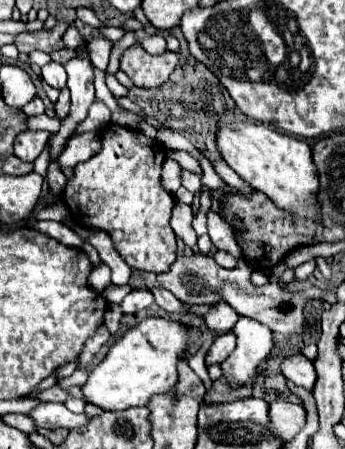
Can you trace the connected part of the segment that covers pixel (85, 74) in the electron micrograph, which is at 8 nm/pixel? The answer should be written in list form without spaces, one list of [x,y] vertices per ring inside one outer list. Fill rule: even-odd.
[[[85,46],[77,48],[77,58],[69,60],[65,64],[67,70],[67,88],[71,92],[71,110],[67,118],[63,120],[57,134],[49,140],[49,158],[55,162],[59,152],[63,152],[65,142],[73,136],[75,128],[87,118],[87,110],[93,104],[95,88],[93,88],[93,64],[89,60],[89,54]]]

